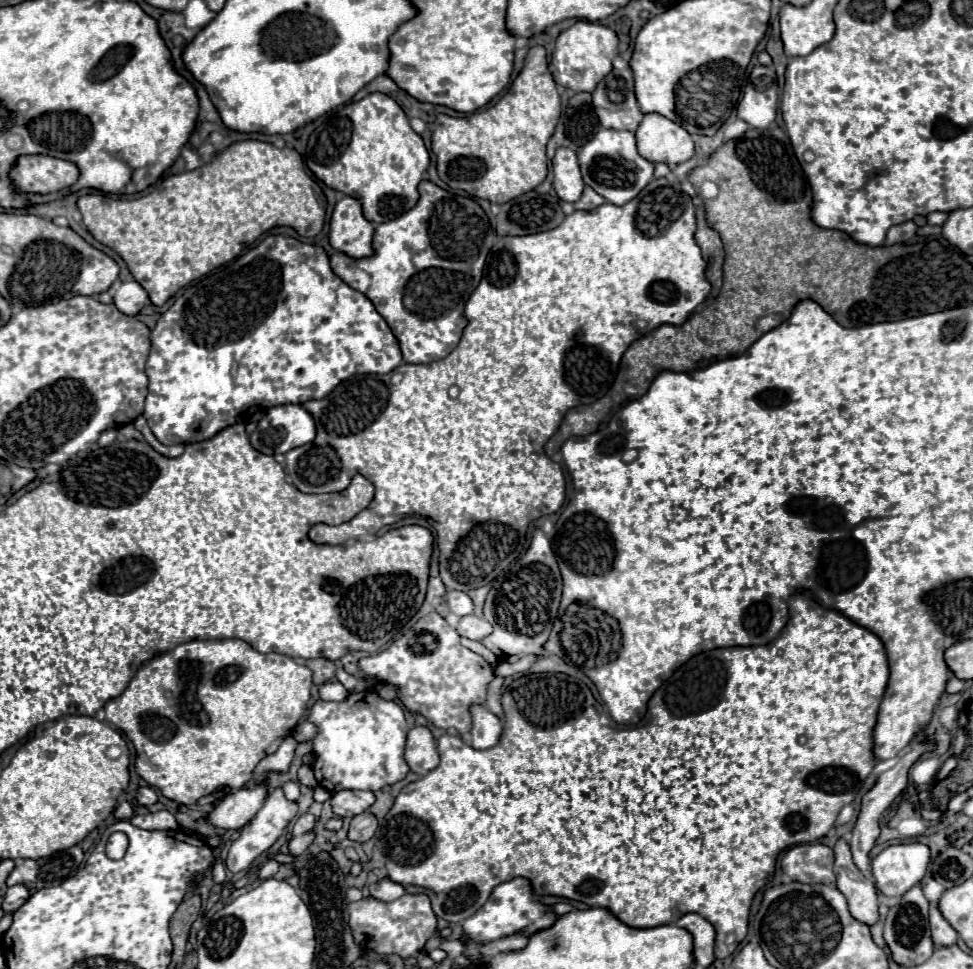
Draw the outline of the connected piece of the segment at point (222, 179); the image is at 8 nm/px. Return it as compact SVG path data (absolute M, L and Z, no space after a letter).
M243 140L227 146L215 160L195 170L165 178L159 188L153 188L153 192L141 198L121 200L107 194L85 194L77 200L77 206L93 238L115 250L125 260L135 280L149 292L151 302L163 306L179 288L231 262L243 254L243 244L253 244L275 226L291 226L307 238L317 236L325 224L327 200L321 186L307 174L295 148L277 148L261 140Z

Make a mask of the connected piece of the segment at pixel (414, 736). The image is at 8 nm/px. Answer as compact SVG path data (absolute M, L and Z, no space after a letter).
M413 726L407 734L407 748L405 748L405 760L411 768L411 772L425 776L439 764L437 744L427 726Z

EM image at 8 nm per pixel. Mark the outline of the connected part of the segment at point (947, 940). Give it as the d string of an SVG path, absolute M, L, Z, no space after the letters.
M937 902L931 904L931 934L933 934L933 940L935 940L937 946L947 946L947 944L955 944L957 942L957 932L943 918Z

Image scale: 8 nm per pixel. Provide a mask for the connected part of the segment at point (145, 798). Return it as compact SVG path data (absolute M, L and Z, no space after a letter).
M141 786L141 788L137 790L137 802L143 804L143 806L151 806L151 804L155 804L155 802L157 802L157 794L155 794L155 790L149 788L149 786Z

